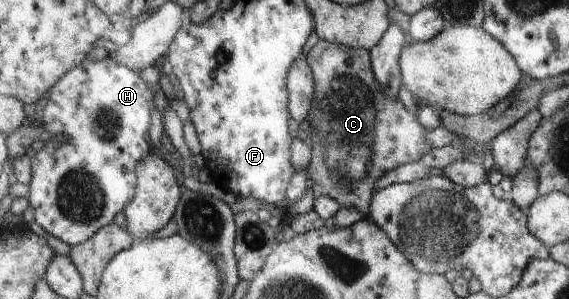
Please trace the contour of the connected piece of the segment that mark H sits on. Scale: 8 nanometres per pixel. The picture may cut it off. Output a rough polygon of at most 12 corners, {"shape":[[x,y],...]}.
{"shape":[[114,57],[54,87],[36,221],[89,241],[138,193],[156,93]]}

